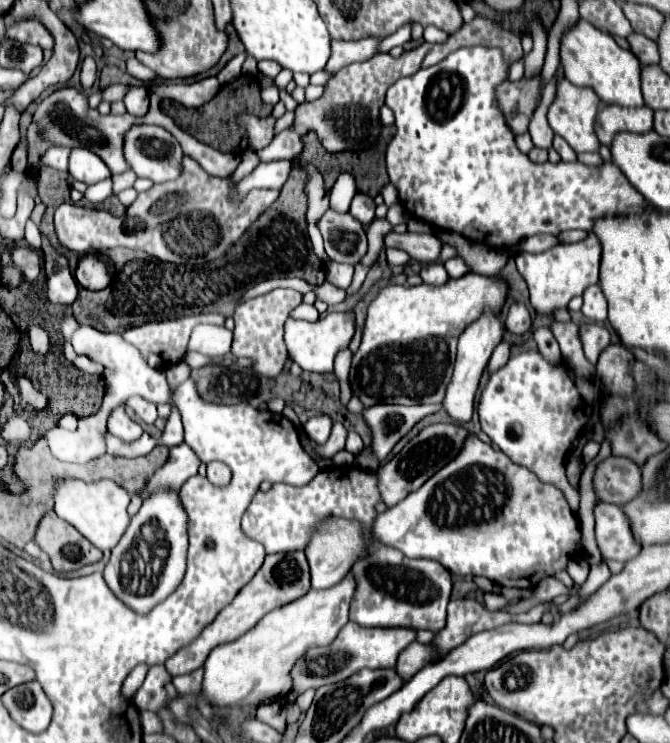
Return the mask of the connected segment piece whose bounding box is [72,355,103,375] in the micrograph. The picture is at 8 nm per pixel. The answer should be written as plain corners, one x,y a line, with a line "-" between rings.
78,355
72,363
75,367
80,368
80,370
90,374
101,375
103,372
103,367
99,367
98,364
90,360
85,355

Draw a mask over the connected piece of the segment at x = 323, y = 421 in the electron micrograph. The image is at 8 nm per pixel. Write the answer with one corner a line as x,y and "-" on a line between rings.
314,416
304,424
304,430
308,432
308,436
318,444
324,444
328,440
330,428
332,428
332,420
328,416

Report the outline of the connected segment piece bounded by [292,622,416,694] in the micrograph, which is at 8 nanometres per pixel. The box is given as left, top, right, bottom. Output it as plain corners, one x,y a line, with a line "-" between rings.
348,622
336,636
336,640
326,648
308,650
304,658
300,658
292,670
294,688
302,694
306,688
320,688
326,684
334,684
346,680
362,668
394,668
400,652
416,642
414,628
360,628
354,622

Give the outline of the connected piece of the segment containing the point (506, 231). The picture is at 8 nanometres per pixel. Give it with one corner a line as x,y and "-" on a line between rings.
472,46
472,48
458,48
456,52
448,54
442,62
430,66
430,68
422,68
418,70
414,76
408,76
408,78
400,78
386,94
386,106
394,112
394,118
396,118
396,134
394,138
390,140
388,144
388,150
386,150
386,170
388,170
388,176
390,176
390,182
398,188
398,196
400,196
400,204
404,206
404,210
414,216
414,218
420,218
436,228
442,228
442,230
452,230
452,232
458,232
462,234
464,238
472,240
472,242
484,242
484,244
490,244
494,248
504,248
504,246
512,246
512,244
518,244
520,240
528,238
528,236
534,236
534,234
554,234
558,236
560,232
564,230
572,230
572,228
578,228
578,230
586,230
590,232
594,228
594,222
600,220
600,218
608,218
608,216
632,216
632,214
642,214
646,210
652,210
652,206
644,200
644,196
640,196
640,192
636,192
636,188
632,188
632,184
628,184
628,178
620,172
620,168
616,168
614,164
606,162
598,168
592,168
592,166
584,166
580,162
560,162
560,164
550,164
550,162
544,162
544,164
534,164
526,154
522,154
516,146
516,136
514,132
508,128
506,120
504,120
504,114
500,112
500,106
498,106
498,100
496,100
496,88
508,78
508,72
510,72
510,62
504,58
502,50
500,48
488,48
488,46

